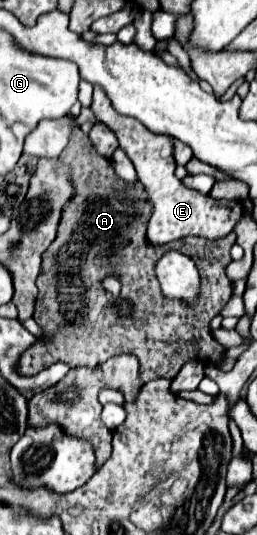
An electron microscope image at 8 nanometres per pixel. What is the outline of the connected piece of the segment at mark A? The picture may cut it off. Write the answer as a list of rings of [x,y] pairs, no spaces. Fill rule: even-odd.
[[[74,127],[70,143],[60,153],[60,159],[74,171],[74,191],[76,197],[82,193],[84,201],[84,225],[76,221],[68,225],[68,221],[62,221],[58,237],[42,255],[42,271],[36,281],[40,293],[34,321],[46,331],[48,341],[40,339],[36,347],[24,351],[18,359],[16,373],[36,375],[56,361],[64,361],[70,367],[98,367],[112,355],[132,353],[140,361],[140,379],[146,383],[158,377],[174,379],[180,367],[196,357],[200,361],[210,361],[210,355],[214,355],[214,363],[218,363],[224,349],[214,341],[208,325],[232,297],[232,283],[224,267],[232,261],[230,247],[236,243],[236,233],[232,231],[214,241],[184,237],[166,245],[150,245],[146,239],[146,225],[152,215],[152,203],[142,183],[122,181],[108,159],[94,151],[88,135],[84,135],[80,127]],[[172,249],[184,255],[202,255],[194,257],[202,277],[202,295],[196,311],[182,303],[168,303],[156,285],[154,265]],[[110,273],[120,275],[124,281],[120,299],[132,303],[130,315],[116,315],[114,297],[100,287],[100,279]]]

